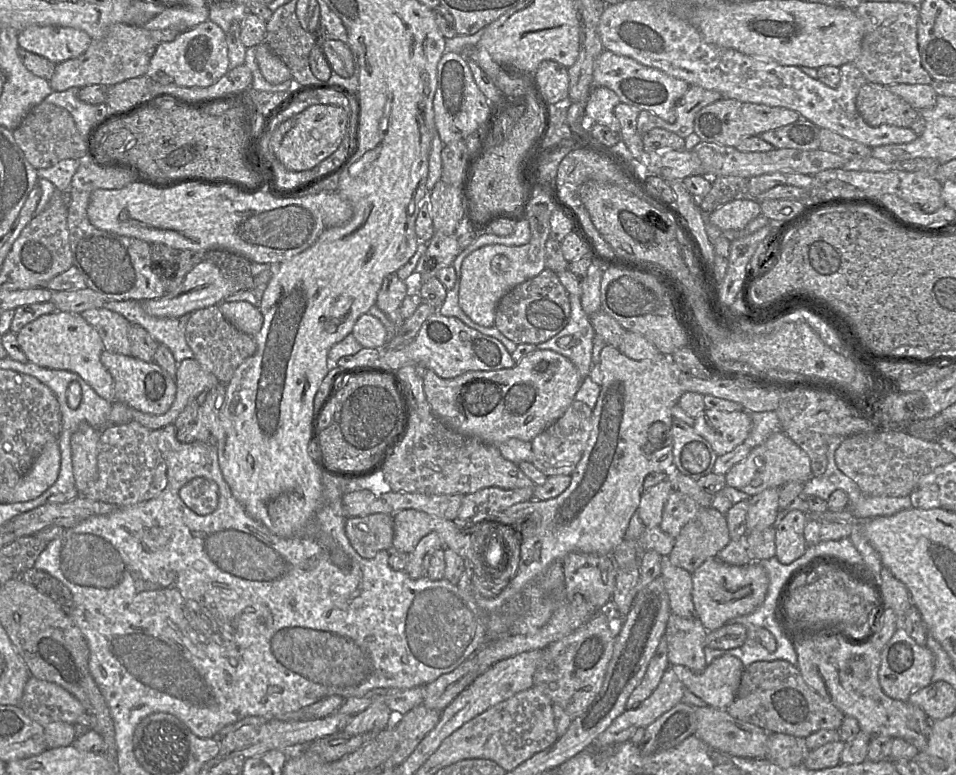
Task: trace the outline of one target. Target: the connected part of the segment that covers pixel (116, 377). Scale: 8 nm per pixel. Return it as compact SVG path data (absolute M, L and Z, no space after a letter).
M104 350L101 362L113 379L115 399L123 404L150 415L168 412L176 397L175 380L155 361L147 362L133 357Z

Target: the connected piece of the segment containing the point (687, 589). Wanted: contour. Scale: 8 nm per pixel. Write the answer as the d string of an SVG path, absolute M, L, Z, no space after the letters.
M663 556L660 577L669 596L672 613L685 618L697 617L692 596L691 574L674 566L670 562L669 556Z

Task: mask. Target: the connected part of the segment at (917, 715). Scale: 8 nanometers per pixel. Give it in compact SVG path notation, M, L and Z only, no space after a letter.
M814 636L793 643L793 646L797 654L797 668L799 669L806 684L809 687L811 687L814 691L816 691L818 694L820 694L823 698L825 698L827 701L829 701L831 704L833 704L840 712L842 712L844 716L854 717L858 721L860 730L865 732L869 736L869 738L875 736L901 738L914 745L918 751L923 751L926 749L932 730L932 721L919 707L913 705L908 701L900 701L900 700L892 699L883 692L882 687L879 683L879 676L878 676L878 672L880 668L879 667L880 660L881 660L880 652L874 647L872 641L864 645L852 645L847 643L838 636Z

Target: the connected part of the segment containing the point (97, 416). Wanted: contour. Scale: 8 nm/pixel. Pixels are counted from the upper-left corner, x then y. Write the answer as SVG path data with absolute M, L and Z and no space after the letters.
M82 383L82 398L78 408L67 411L69 415L77 416L75 421L79 424L86 422L94 428L107 426L112 403L100 397L94 389Z

